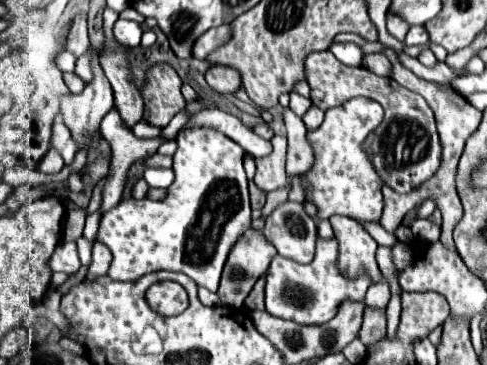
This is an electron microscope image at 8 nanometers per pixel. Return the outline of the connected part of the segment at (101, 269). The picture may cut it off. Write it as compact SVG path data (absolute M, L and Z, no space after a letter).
M95 243L93 245L93 259L91 259L91 265L89 265L89 271L87 271L85 281L91 283L93 279L97 279L101 275L107 275L109 263L111 263L111 251L105 245Z

